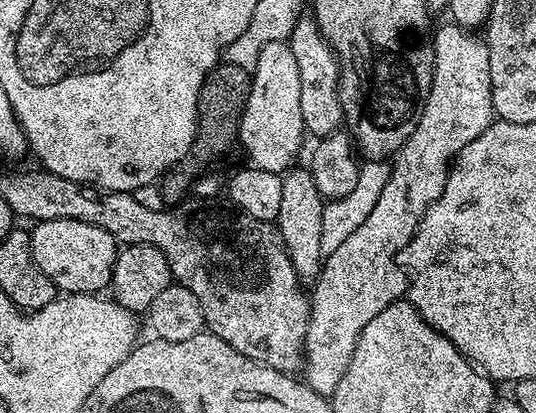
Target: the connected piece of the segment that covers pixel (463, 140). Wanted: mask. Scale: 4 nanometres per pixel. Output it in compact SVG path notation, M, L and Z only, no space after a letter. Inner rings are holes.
M454 21L446 22L441 24L436 31L434 28L433 31L433 38L431 39L431 51L435 54L433 85L429 89L429 97L427 98L425 109L421 113L421 121L417 121L417 129L413 129L413 133L405 141L403 148L394 156L391 176L389 181L385 181L385 189L381 189L381 197L377 197L377 205L373 205L373 209L369 212L369 217L365 217L365 221L361 221L361 225L357 225L357 229L353 229L353 233L349 233L349 237L345 237L345 241L341 241L341 245L337 245L337 249L333 249L333 253L324 258L323 267L319 270L319 278L314 280L313 283L315 292L312 290L309 295L311 300L311 316L309 317L309 329L307 330L305 345L303 346L303 362L305 364L305 372L307 371L305 381L314 391L328 397L334 393L337 385L341 385L341 377L345 377L345 373L349 369L349 361L353 357L353 349L357 349L357 341L361 337L365 325L369 325L369 321L373 321L373 317L377 317L377 313L381 313L381 309L389 309L389 305L393 305L399 299L406 296L409 280L406 271L403 270L398 260L399 252L403 250L403 246L413 237L413 233L421 225L425 213L431 208L431 204L437 201L437 197L441 197L441 193L445 189L445 181L451 172L451 164L454 163L457 156L461 153L461 149L465 149L465 145L469 145L469 141L477 141L477 137L481 137L481 133L485 133L487 126L496 118L496 113L493 109L493 97L491 96L489 49L487 48L486 38L474 30L459 27Z

